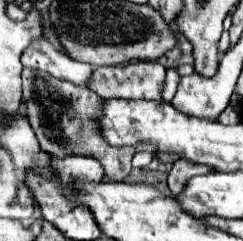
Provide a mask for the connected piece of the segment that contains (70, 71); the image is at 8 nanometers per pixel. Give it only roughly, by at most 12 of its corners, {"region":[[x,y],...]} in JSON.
{"region":[[39,38],[21,56],[23,66],[85,88],[91,66],[71,60]]}

